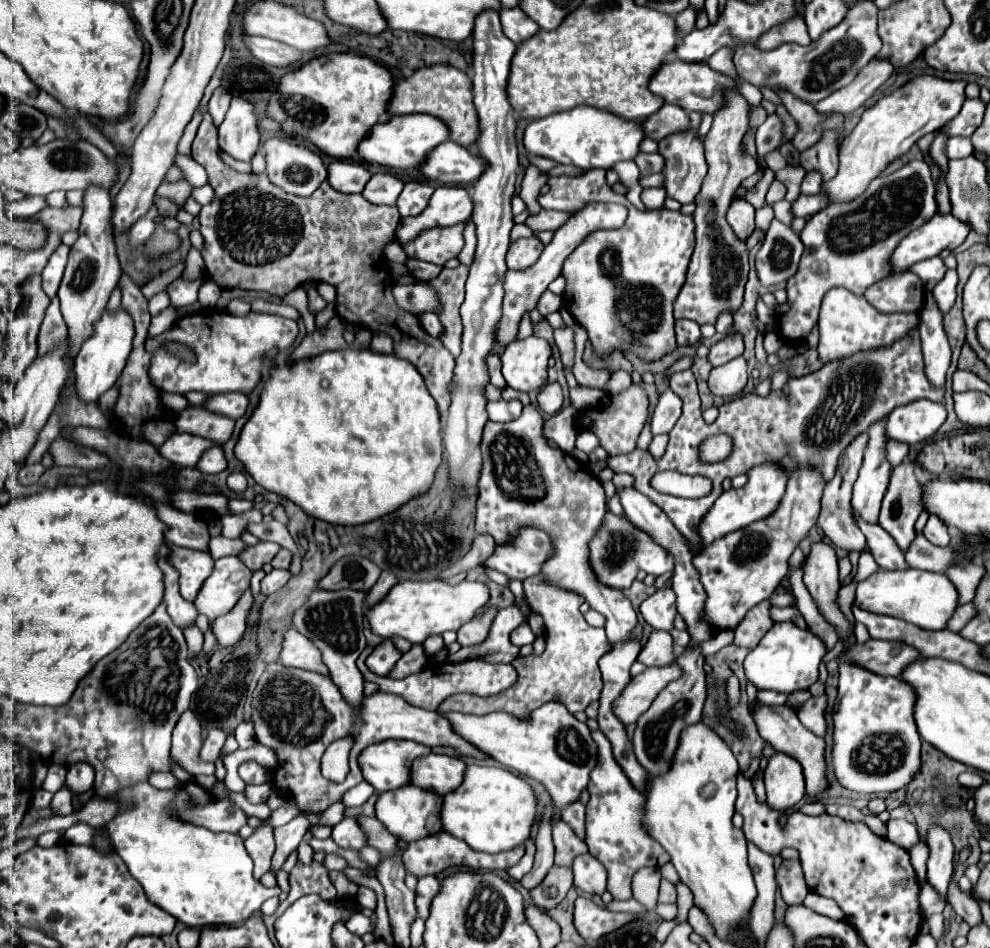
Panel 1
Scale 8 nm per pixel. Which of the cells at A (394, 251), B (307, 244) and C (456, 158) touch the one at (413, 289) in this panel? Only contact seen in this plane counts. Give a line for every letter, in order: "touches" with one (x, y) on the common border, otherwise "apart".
A: apart
B: touches (399, 306)
C: apart

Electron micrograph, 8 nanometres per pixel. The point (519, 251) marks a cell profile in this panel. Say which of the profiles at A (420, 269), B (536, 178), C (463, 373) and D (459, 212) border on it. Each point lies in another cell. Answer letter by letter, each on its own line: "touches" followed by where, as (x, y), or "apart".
A: apart
B: apart
C: touches (505, 255)
D: apart

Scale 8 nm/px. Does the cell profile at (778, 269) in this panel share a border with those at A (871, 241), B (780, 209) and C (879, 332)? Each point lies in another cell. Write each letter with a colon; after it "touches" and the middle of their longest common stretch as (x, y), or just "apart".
A: touches (799, 261)
B: touches (782, 222)
C: apart

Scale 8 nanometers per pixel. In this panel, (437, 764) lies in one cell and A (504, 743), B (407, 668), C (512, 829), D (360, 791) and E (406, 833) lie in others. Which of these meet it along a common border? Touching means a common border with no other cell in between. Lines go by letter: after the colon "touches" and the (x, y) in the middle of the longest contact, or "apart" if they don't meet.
A: apart
B: apart
C: touches (460, 784)
D: apart
E: touches (427, 789)

